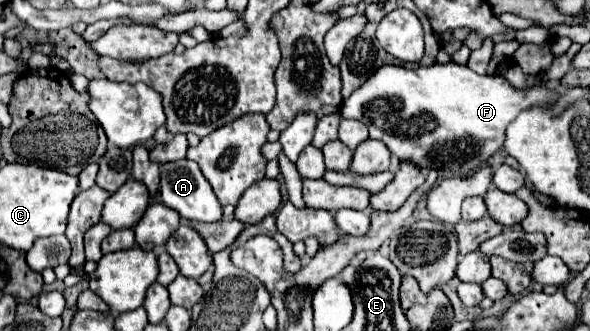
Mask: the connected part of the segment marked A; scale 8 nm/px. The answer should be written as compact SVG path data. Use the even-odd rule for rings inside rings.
M179 159L179 161L169 161L161 165L161 187L159 187L159 195L161 201L175 209L181 217L189 219L189 221L219 221L221 219L221 205L211 189L211 185L207 183L207 179L203 177L199 165L195 165L189 159Z

